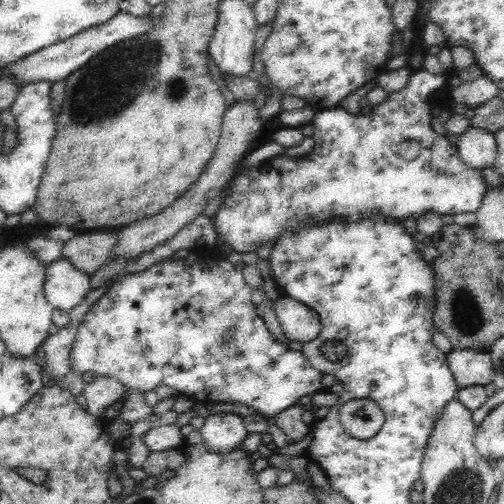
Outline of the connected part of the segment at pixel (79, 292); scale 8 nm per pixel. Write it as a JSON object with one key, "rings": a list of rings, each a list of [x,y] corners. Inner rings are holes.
{"rings":[[[66,257],[53,260],[46,266],[44,293],[53,310],[72,311],[92,291],[91,275],[80,271]]]}

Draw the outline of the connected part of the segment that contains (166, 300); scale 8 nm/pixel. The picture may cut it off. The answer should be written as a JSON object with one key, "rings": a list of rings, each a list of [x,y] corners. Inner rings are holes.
{"rings":[[[168,258],[137,273],[120,271],[107,284],[102,297],[84,315],[72,343],[70,369],[74,373],[110,376],[129,389],[144,393],[164,384],[204,404],[241,402],[257,410],[266,420],[276,447],[289,444],[289,437],[276,427],[273,418],[296,405],[302,396],[323,391],[324,375],[308,363],[302,351],[291,350],[288,344],[272,337],[251,302],[252,288],[235,264],[211,260],[204,266],[199,260],[189,263]]]}

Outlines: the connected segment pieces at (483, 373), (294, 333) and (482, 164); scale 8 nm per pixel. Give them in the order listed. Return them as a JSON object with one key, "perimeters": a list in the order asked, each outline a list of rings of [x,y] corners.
{"perimeters":[[[[452,349],[446,354],[446,359],[459,389],[492,383],[494,366],[489,353]]],[[[281,295],[274,301],[278,321],[289,342],[311,342],[322,329],[320,315],[312,308]]],[[[470,127],[455,144],[457,154],[469,167],[483,169],[493,166],[497,155],[495,133],[484,128]]]]}

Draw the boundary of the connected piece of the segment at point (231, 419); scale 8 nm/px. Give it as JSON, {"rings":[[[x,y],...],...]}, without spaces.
{"rings":[[[234,413],[208,415],[199,432],[203,442],[218,453],[230,452],[248,436],[243,417]]]}

